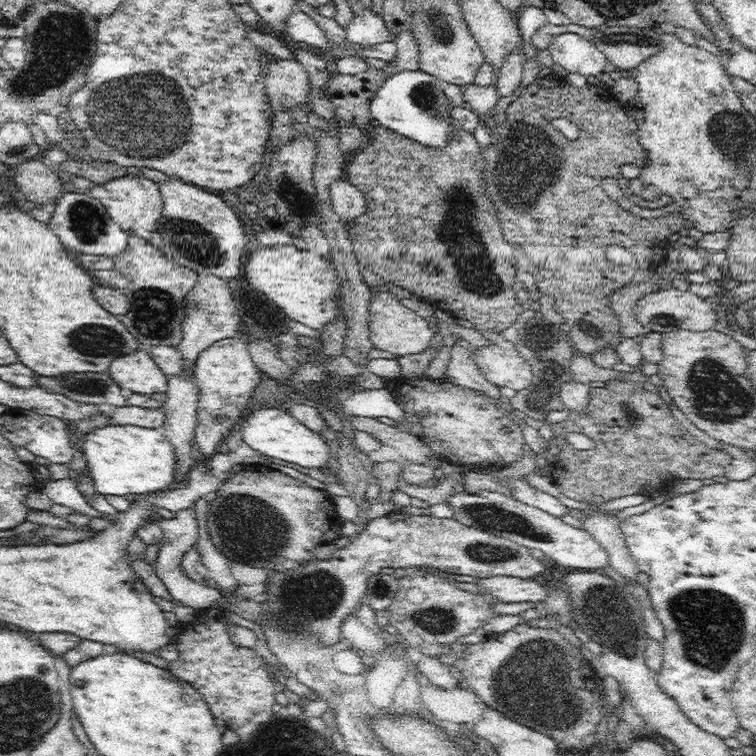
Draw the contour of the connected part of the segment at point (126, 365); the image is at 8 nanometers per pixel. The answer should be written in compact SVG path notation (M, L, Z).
M142 350L113 360L107 370L125 393L152 395L167 391L165 375L152 357Z

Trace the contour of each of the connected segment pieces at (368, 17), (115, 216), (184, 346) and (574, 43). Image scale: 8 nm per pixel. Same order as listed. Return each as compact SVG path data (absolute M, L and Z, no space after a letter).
M363 8L360 14L354 14L353 19L345 28L345 33L350 42L364 48L393 41L396 36L396 33L391 32L387 24L384 24L383 17L370 8Z
M126 174L122 178L97 184L90 189L89 196L102 202L112 221L122 228L127 237L138 237L144 239L144 242L153 238L163 210L160 185L153 180Z
M207 271L198 273L197 283L184 296L184 316L183 338L176 348L182 352L184 357L184 373L192 373L198 355L208 349L216 342L237 337L239 331L240 315L236 312L232 290L228 286L228 281L218 276L209 274Z
M575 33L555 36L548 47L554 62L562 65L567 72L578 72L585 77L596 76L606 66L606 55L588 39Z

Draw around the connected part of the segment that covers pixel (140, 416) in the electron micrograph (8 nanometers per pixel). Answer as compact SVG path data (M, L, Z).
M126 405L109 410L109 424L132 424L140 428L162 427L165 412L161 408L142 408Z

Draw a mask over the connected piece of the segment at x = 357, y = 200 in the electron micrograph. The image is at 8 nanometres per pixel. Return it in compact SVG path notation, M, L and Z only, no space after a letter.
M349 179L335 180L329 186L329 192L334 211L344 224L354 224L366 212L364 194Z

